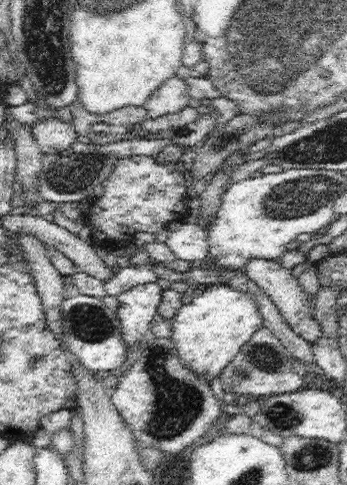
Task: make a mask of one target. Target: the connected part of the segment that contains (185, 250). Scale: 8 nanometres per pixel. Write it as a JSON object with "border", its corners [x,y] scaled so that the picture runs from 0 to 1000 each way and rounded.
{"border":[[[527,460],[516,474],[484,482],[476,501],[522,536],[562,540],[602,528],[597,480],[573,462]]]}

